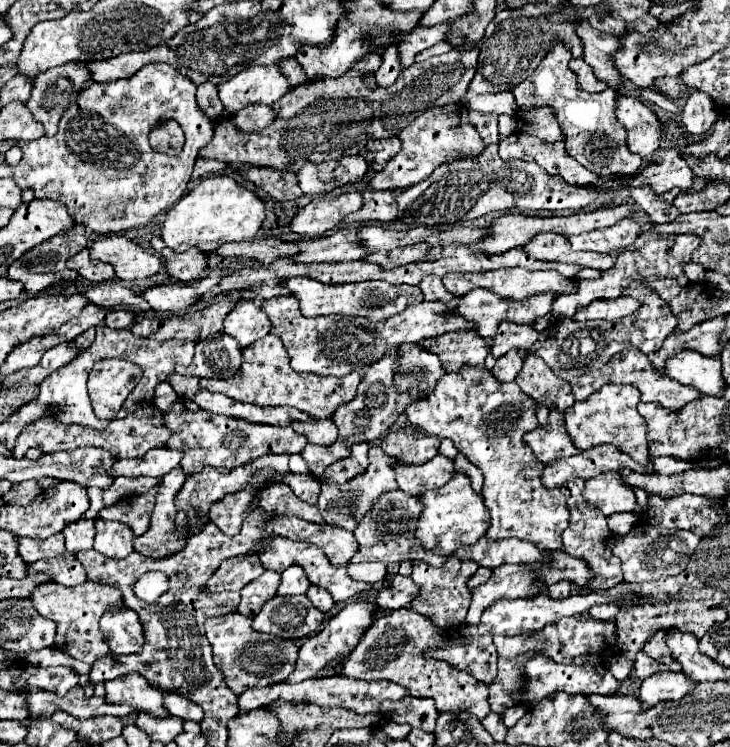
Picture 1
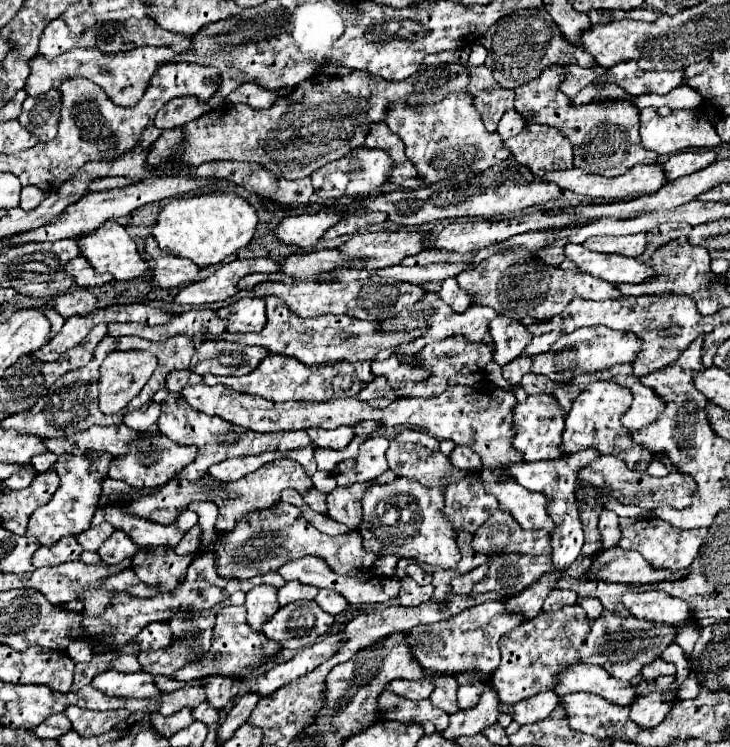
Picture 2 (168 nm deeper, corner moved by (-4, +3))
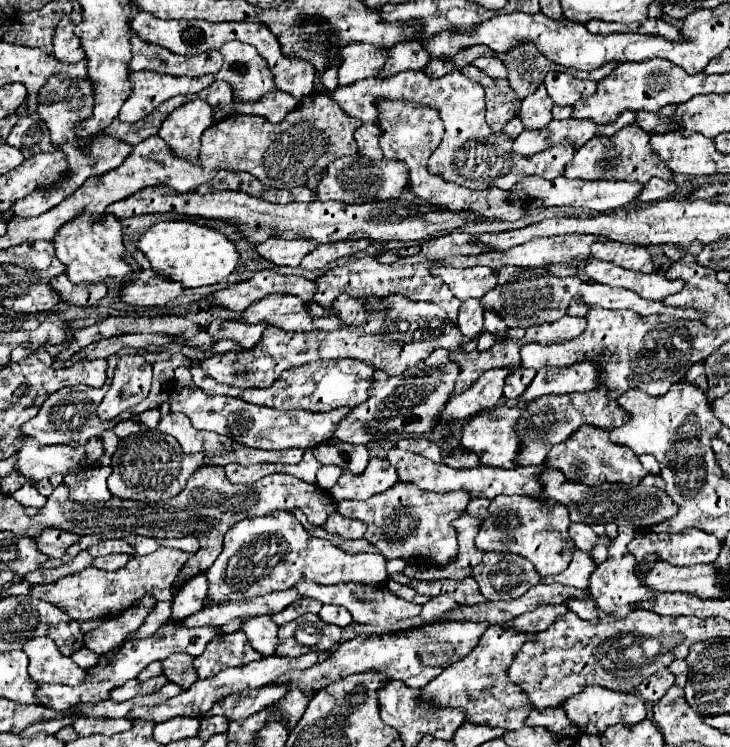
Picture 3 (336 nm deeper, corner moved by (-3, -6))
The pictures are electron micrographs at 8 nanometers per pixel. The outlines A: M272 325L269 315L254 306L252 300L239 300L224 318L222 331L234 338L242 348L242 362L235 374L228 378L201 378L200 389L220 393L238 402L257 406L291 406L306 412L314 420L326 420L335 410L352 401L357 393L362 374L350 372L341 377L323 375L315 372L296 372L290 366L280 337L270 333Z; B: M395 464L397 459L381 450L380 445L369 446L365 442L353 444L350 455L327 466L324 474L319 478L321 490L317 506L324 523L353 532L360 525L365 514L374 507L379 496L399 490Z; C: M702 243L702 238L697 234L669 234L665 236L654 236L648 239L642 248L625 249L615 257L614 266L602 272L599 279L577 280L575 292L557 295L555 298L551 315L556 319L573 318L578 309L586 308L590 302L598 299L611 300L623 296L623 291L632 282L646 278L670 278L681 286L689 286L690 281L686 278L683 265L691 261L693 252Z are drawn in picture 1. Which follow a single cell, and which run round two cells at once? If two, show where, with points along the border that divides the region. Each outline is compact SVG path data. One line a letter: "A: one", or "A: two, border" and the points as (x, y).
A: two, border (270, 333), (256, 340), (242, 349)
B: two, border (371, 446), (368, 449), (368, 463), (360, 473), (343, 483), (321, 482)
C: one

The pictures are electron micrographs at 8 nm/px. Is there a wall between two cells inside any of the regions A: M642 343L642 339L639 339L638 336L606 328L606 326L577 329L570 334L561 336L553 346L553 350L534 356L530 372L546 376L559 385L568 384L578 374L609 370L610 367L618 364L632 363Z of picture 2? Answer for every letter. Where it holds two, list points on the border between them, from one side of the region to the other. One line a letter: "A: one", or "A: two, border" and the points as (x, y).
A: one

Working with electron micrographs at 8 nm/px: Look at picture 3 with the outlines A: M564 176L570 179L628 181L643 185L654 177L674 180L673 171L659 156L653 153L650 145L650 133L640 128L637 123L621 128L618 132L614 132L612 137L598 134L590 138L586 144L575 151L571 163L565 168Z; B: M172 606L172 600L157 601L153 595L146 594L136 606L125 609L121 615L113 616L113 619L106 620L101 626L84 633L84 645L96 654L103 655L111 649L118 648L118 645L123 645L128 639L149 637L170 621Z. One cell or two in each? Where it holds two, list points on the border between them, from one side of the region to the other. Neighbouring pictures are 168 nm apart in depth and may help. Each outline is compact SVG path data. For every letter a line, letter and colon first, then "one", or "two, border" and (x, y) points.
A: one
B: two, border (158, 601), (131, 636), (132, 638)

